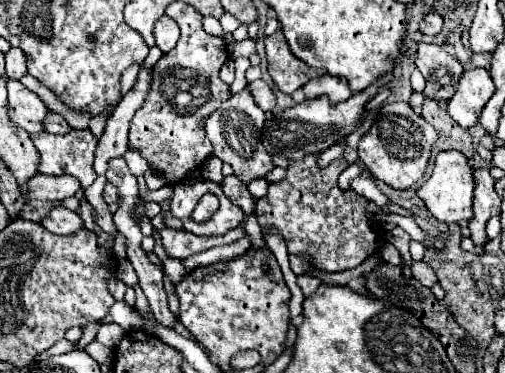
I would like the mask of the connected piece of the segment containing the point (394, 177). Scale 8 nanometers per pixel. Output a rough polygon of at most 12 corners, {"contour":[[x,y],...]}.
{"contour":[[408,102],[380,108],[358,156],[402,190],[424,178],[438,132]]}

